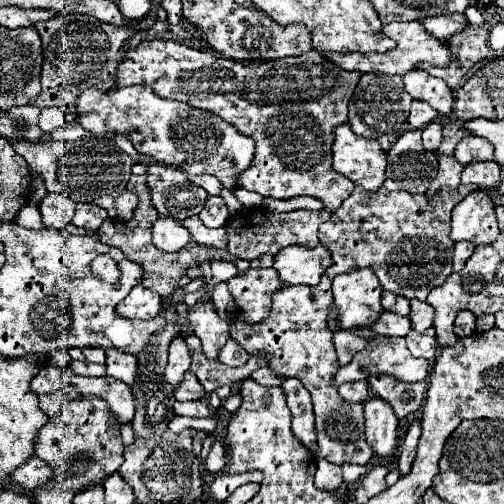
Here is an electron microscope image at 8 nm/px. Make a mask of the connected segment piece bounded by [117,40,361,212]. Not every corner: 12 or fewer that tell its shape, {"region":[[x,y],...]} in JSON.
{"region":[[171,40],[127,52],[117,86],[213,112],[253,138],[239,186],[315,196],[361,74],[317,50],[231,62]]}

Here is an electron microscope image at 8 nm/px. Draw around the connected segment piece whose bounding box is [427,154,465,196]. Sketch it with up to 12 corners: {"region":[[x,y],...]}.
{"region":[[439,154],[439,172],[427,196],[443,186],[459,186],[465,166],[455,156]]}

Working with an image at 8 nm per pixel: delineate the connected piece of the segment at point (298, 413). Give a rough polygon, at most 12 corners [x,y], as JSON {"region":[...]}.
{"region":[[287,378],[292,432],[317,454],[311,398],[299,380]]}

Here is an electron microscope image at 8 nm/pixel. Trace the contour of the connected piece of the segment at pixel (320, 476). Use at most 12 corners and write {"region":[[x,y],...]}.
{"region":[[319,460],[315,486],[335,492],[341,486],[341,466]]}

